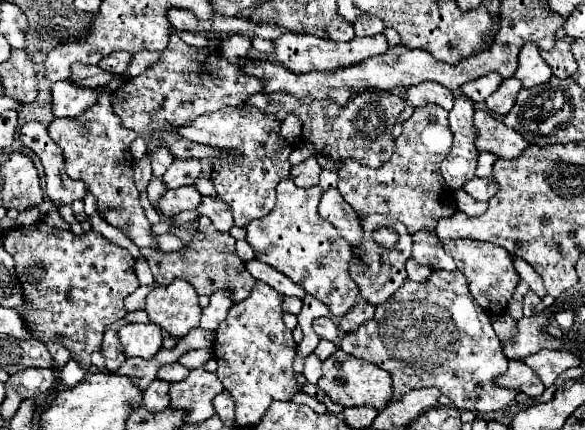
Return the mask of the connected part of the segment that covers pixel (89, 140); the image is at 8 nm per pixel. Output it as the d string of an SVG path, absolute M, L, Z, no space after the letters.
M104 91L100 95L100 99L96 101L94 107L90 107L86 113L82 113L78 119L54 119L50 125L48 125L48 135L62 147L62 153L64 153L64 161L66 161L66 173L70 179L80 179L86 183L86 189L88 193L92 193L96 197L96 203L98 203L98 213L112 225L112 227L118 227L120 231L124 231L138 247L152 247L152 249L158 249L156 245L156 235L152 233L152 225L140 205L140 199L138 199L138 189L134 187L134 159L130 155L130 143L138 137L134 131L130 129L124 129L120 119L114 115L114 109L112 109L112 103L110 103L110 93Z

